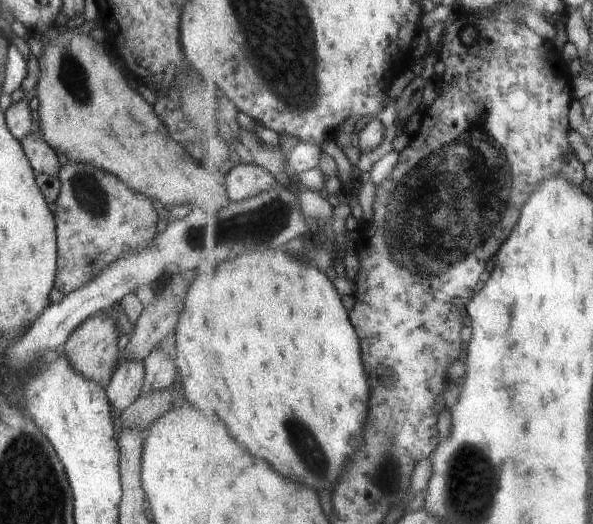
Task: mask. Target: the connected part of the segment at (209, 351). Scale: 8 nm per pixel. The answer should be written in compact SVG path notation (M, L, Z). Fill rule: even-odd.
M257 250L257 252L247 252L237 258L231 258L221 264L217 274L213 268L215 265L209 265L209 274L207 274L207 267L197 269L196 278L192 280L186 291L185 304L176 326L176 342L171 352L178 370L177 379L183 390L183 399L199 410L207 410L209 414L215 414L215 410L219 410L219 414L223 414L223 420L231 426L231 430L235 430L235 436L239 438L239 442L243 442L243 446L247 446L247 450L251 450L253 454L267 458L277 470L283 470L283 474L311 482L311 486L315 486L317 490L323 490L323 488L333 490L339 484L343 466L357 452L357 448L353 446L353 438L363 434L363 426L369 414L369 400L371 400L371 386L369 386L367 368L363 362L361 340L355 326L351 324L351 316L343 304L343 298L337 286L317 266L311 266L293 254L277 252L277 250Z

